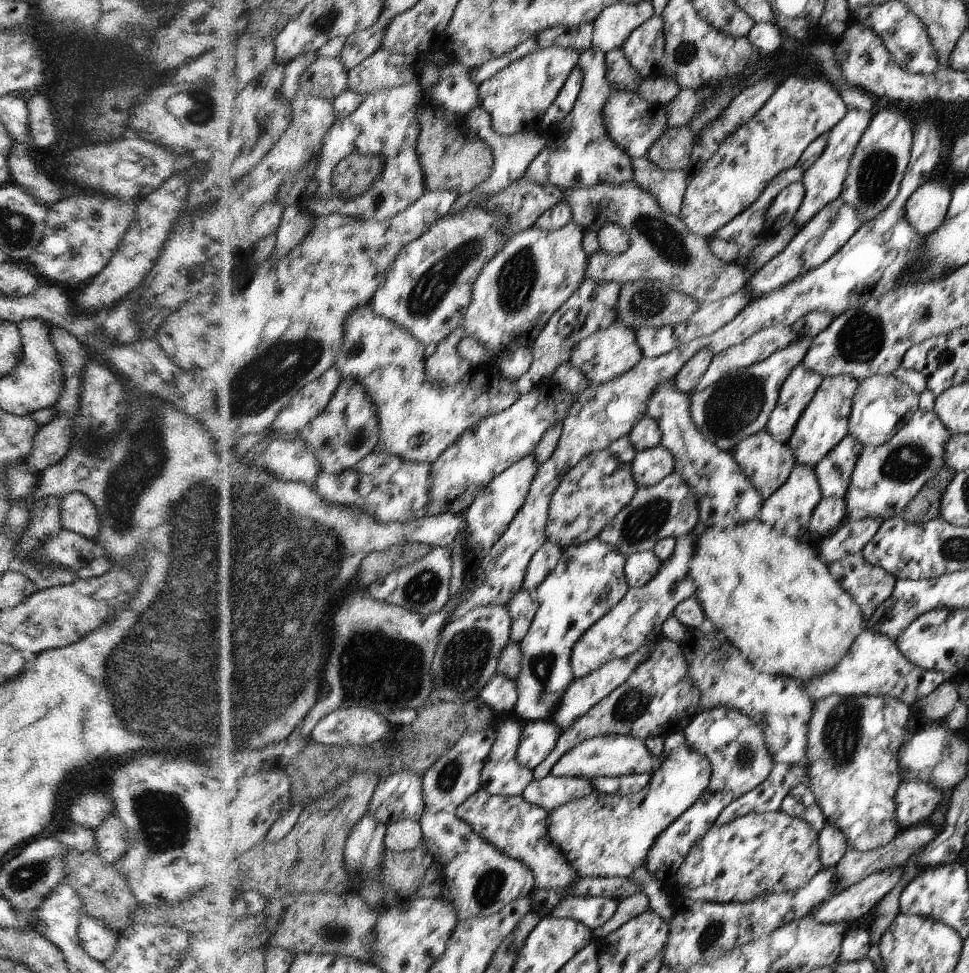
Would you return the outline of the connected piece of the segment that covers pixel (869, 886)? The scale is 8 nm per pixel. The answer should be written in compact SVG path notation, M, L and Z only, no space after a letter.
M902 865L872 873L858 884L850 886L848 890L831 896L822 903L813 916L816 922L822 924L828 922L857 924L862 916L873 911L880 900L897 886L903 875Z

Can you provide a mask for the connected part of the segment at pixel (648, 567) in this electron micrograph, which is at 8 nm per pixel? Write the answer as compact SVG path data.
M652 551L627 556L626 576L630 588L642 588L659 574L663 561Z

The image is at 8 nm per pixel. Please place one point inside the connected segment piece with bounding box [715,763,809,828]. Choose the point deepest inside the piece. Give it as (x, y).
(767, 797)

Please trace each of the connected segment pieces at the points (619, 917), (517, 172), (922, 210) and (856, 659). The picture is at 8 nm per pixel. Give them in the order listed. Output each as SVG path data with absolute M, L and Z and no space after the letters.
M638 892L619 902L614 916L610 918L603 926L595 928L592 932L592 938L598 941L607 936L607 934L615 931L617 928L625 924L632 918L636 918L641 913L647 911L648 900L643 892Z
M480 104L470 110L466 115L468 119L468 126L472 131L478 133L478 136L486 141L486 144L490 146L493 152L493 160L495 161L494 167L492 169L492 176L488 176L488 180L484 180L480 186L476 186L472 192L468 192L458 197L458 202L454 204L454 208L450 210L449 214L454 216L454 213L460 212L460 210L466 208L470 204L470 200L474 200L479 194L488 194L489 196L498 194L501 190L508 188L515 180L521 179L524 177L524 172L530 162L534 159L534 156L544 148L548 141L545 139L541 133L536 133L532 131L522 131L516 133L515 135L510 136L500 136L492 130L491 118L489 112L482 110Z
M931 178L912 192L906 200L906 220L916 228L918 234L932 234L944 224L950 208L952 192L942 178Z
M864 627L860 636L854 640L848 656L836 664L836 668L828 670L820 678L812 678L810 682L802 684L802 688L810 692L814 702L826 699L827 696L892 696L903 700L904 704L915 705L922 698L934 692L947 677L938 671L920 668L912 663L902 652L892 637L872 632Z

